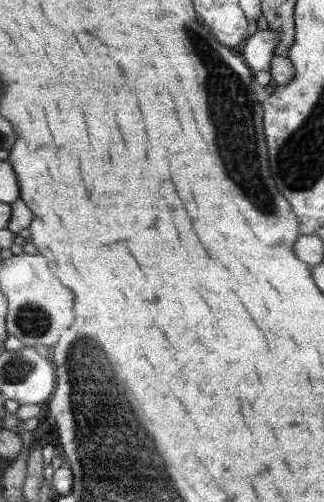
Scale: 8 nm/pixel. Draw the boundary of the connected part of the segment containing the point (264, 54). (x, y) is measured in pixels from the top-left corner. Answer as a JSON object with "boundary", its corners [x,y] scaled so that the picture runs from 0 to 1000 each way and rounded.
{"boundary":[[[796,58],[759,74],[756,106],[747,106],[759,129],[787,141],[833,141],[833,125],[846,114],[846,94],[858,78],[833,58]]]}

